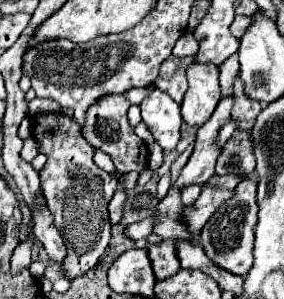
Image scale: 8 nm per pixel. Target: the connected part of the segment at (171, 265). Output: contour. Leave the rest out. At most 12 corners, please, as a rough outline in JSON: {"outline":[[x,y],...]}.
{"outline":[[175,241],[151,245],[149,259],[157,281],[181,269]]}

